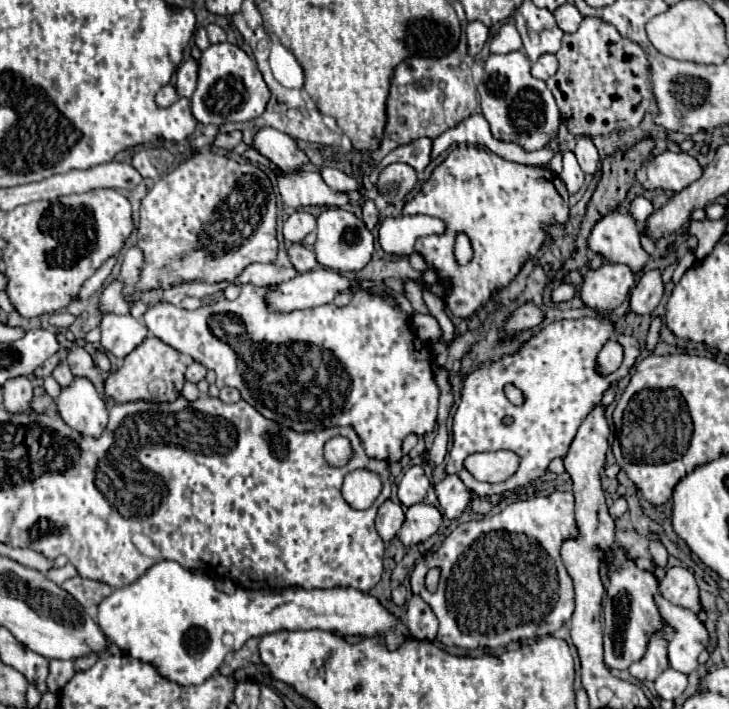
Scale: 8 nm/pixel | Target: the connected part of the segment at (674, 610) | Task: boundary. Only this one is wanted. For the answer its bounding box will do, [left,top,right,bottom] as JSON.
[656,595,710,673]

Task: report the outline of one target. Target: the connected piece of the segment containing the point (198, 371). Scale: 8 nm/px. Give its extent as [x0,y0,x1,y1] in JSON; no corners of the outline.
[186,361,208,383]

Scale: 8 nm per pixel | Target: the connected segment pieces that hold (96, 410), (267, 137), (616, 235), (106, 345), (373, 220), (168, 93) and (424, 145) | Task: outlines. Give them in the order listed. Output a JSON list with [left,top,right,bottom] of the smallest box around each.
[[56,377,108,437],[252,127,310,173],[588,209,650,275],[100,313,148,359],[362,199,378,229],[156,85,178,107],[382,137,432,171]]

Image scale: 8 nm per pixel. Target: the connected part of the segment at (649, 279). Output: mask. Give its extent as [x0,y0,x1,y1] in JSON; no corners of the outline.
[630,271,664,315]

